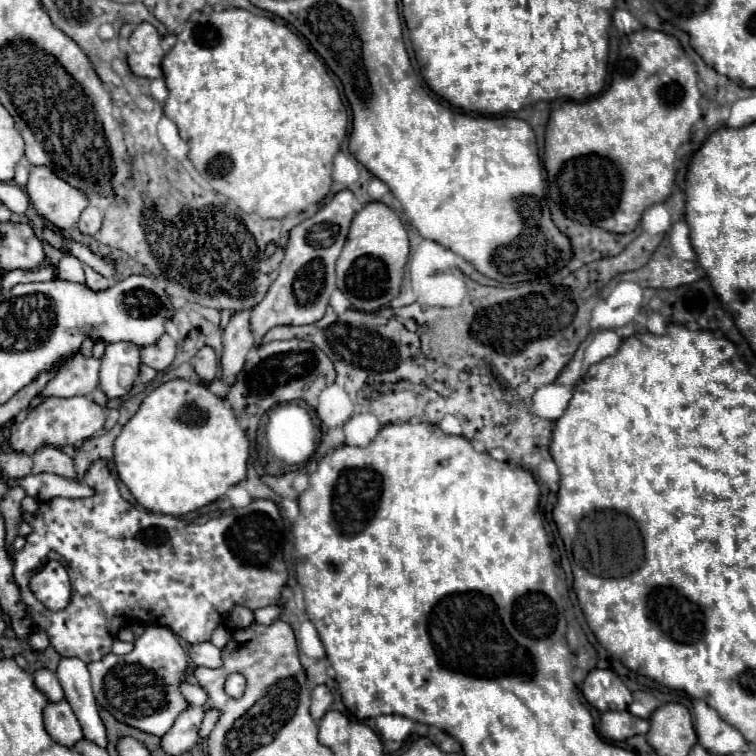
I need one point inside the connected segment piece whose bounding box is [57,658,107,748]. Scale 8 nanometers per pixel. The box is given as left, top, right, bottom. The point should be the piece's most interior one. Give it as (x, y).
(72, 673)

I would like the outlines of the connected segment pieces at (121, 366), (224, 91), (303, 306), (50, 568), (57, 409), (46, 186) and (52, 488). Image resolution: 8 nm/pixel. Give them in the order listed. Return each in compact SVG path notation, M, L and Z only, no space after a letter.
M113 342L107 346L105 356L101 358L101 390L107 398L125 396L135 378L139 376L141 366L141 346L131 342Z
M239 8L211 12L211 14L197 12L191 20L187 20L185 28L177 34L177 44L163 58L163 72L167 72L165 82L169 88L169 98L165 100L163 112L167 118L171 118L177 124L181 138L189 144L191 162L197 166L199 174L209 182L209 186L215 192L223 194L229 202L233 202L243 212L253 212L253 214L259 214L261 218L285 218L289 214L299 214L307 206L321 202L329 194L333 156L335 156L335 150L339 152L339 146L347 134L347 112L345 112L345 106L341 104L341 96L321 56L287 24L275 22L267 16L255 16Z
M341 190L315 216L291 230L289 244L285 248L285 258L279 268L279 276L271 284L267 296L261 300L261 304L255 306L251 314L251 330L255 336L255 344L259 344L267 330L275 326L307 326L323 318L325 308L329 304L329 296L337 288L335 262L347 240L349 224L355 216L353 202L353 192Z
M49 560L41 572L31 578L29 588L49 610L63 610L71 600L67 570L57 560Z
M49 396L45 398L43 404L39 404L37 408L33 408L27 418L19 424L15 422L11 426L11 448L17 452L25 452L25 454L33 454L37 448L51 444L51 446L77 446L83 440L95 436L101 428L105 426L105 410L93 402L87 396L73 396L73 398L55 398Z
M33 166L25 188L35 210L59 230L75 228L87 206L87 194L57 178L47 166Z
M31 474L21 480L9 482L9 488L21 486L39 504L47 504L57 496L91 496L93 490L81 480L61 478L57 474Z

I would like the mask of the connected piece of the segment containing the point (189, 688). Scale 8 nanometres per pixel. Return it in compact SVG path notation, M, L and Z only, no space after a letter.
M189 680L189 682L181 684L181 692L183 692L183 696L189 700L191 706L203 706L203 704L207 702L205 690L203 690L195 680Z

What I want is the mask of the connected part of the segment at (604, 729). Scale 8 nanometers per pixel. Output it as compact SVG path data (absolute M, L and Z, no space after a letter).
M609 710L601 714L599 732L603 734L603 738L611 742L621 742L635 734L647 734L647 730L649 730L649 722L629 714L627 710L621 710L621 712Z

